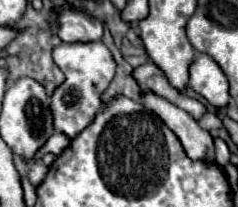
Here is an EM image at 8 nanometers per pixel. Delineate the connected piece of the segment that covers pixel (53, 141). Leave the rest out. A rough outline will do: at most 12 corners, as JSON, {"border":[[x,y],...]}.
{"border":[[54,133],[48,143],[36,153],[58,155],[70,141],[62,133]]}

